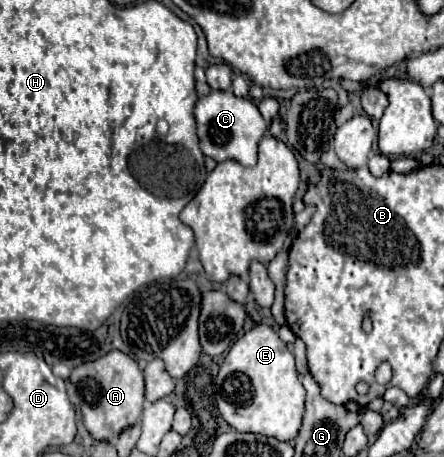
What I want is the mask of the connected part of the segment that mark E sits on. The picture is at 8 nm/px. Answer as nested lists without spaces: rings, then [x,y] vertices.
[[[257,325],[235,341],[235,345],[229,349],[219,369],[215,387],[217,387],[215,391],[217,409],[233,429],[243,433],[259,433],[265,437],[275,437],[279,441],[293,441],[297,437],[305,411],[305,387],[297,377],[293,353],[287,349],[287,345],[279,339],[277,331],[273,331],[271,327]]]

